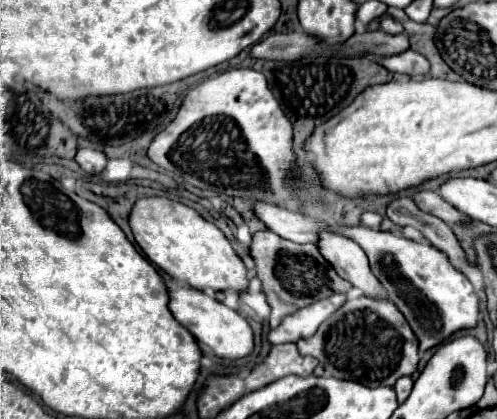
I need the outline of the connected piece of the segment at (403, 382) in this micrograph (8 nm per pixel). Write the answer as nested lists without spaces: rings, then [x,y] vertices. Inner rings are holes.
[[[401,376],[397,382],[395,382],[395,392],[397,392],[397,400],[399,402],[405,402],[405,398],[409,396],[413,388],[413,378],[411,376]]]

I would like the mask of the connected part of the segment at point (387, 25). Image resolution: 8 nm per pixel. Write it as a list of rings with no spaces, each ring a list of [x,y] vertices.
[[[383,16],[379,24],[381,24],[381,30],[383,30],[383,32],[389,32],[389,34],[399,34],[399,32],[403,32],[403,26],[401,26],[395,18],[391,18],[391,16]]]

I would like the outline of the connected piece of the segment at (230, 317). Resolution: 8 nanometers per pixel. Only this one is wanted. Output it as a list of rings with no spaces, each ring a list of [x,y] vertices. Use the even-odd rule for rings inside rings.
[[[185,286],[173,288],[169,290],[169,310],[179,320],[179,324],[183,324],[197,338],[197,342],[209,348],[215,356],[225,358],[225,360],[237,360],[251,354],[253,330],[247,324],[247,320],[239,316],[235,310],[211,298],[209,294],[195,288],[185,288]]]

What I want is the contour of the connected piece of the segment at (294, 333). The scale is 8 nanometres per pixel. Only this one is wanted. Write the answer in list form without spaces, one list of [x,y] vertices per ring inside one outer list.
[[[331,294],[329,298],[317,300],[305,308],[295,310],[293,314],[285,316],[281,326],[269,332],[269,344],[283,344],[283,342],[297,342],[299,338],[309,338],[317,332],[321,322],[325,322],[341,304],[345,304],[347,294]]]

